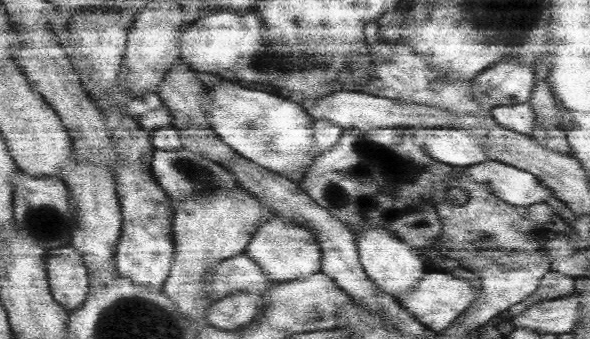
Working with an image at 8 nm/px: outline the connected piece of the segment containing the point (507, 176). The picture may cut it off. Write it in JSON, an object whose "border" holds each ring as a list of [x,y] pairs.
{"border":[[[496,161],[467,167],[470,179],[486,184],[489,190],[511,205],[535,206],[552,197],[552,190],[532,173]]]}

